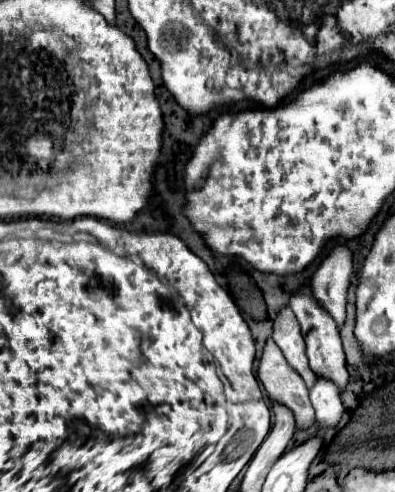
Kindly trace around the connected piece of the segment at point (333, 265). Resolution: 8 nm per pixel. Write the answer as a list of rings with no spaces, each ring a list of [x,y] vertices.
[[[337,244],[317,266],[311,286],[321,306],[341,326],[345,320],[345,304],[349,278],[353,274],[353,252],[345,244]]]

